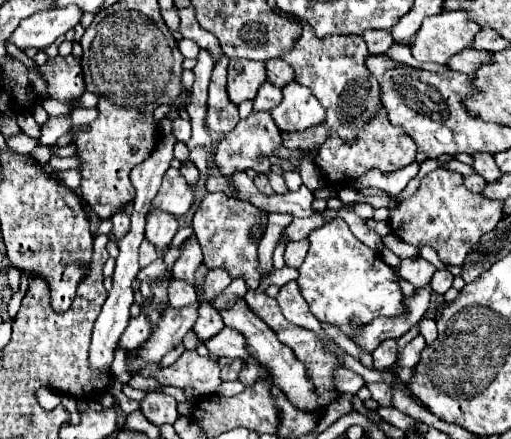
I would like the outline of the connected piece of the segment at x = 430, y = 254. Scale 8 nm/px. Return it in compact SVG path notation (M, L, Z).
M424 246L418 249L420 257L432 263L438 270L447 270L447 266L439 260L437 252L430 246Z

